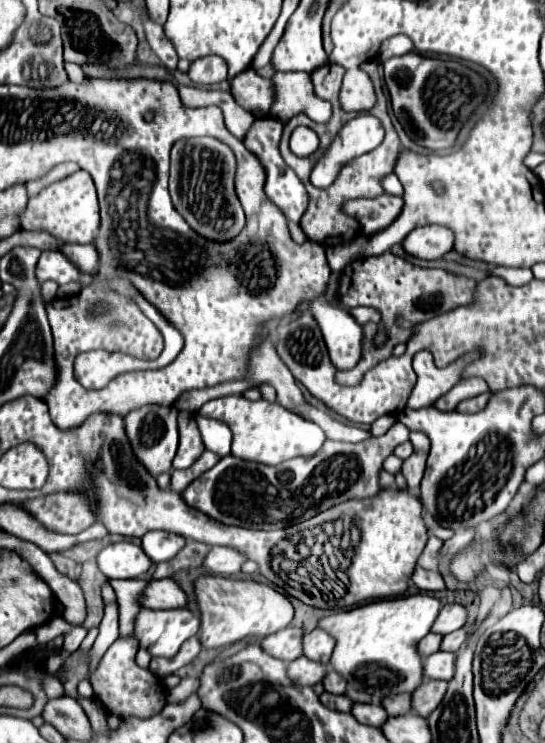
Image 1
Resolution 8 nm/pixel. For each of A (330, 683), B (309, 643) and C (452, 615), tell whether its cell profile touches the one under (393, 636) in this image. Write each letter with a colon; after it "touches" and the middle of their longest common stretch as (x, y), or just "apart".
A: touches (340, 675)
B: touches (334, 641)
C: touches (435, 617)

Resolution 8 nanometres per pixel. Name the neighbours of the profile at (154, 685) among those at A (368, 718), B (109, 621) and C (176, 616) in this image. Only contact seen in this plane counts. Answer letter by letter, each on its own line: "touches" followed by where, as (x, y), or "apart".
A: apart
B: touches (105, 652)
C: touches (136, 639)

